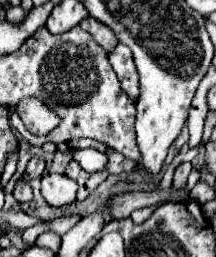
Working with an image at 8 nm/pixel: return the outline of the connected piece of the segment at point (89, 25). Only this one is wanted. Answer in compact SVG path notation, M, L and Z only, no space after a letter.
M86 18L82 24L80 24L80 28L82 30L86 30L86 32L90 32L92 34L92 38L110 54L114 48L116 48L116 44L118 44L118 40L116 40L116 36L114 36L114 32L106 26L106 24L100 24L98 20L92 20L92 18Z

